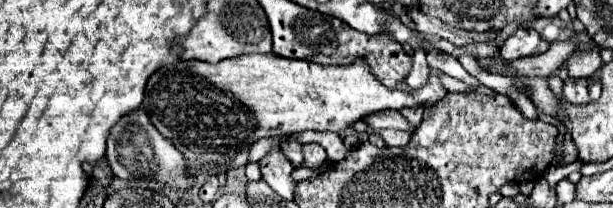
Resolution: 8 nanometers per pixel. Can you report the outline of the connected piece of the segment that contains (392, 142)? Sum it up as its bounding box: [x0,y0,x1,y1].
[378,130,410,146]

